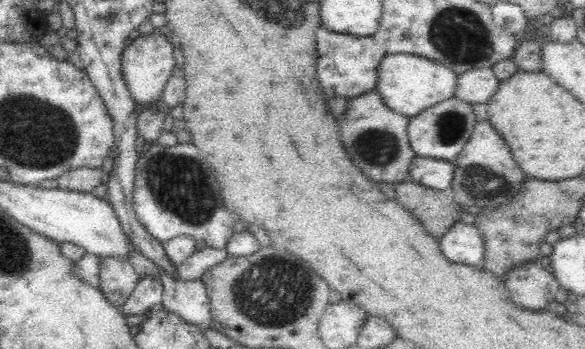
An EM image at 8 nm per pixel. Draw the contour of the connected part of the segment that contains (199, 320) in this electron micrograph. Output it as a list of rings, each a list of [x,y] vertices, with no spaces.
[[[161,271],[159,279],[164,287],[162,308],[175,313],[186,325],[195,325],[202,333],[213,329],[210,299],[200,279],[173,280],[165,271]]]

